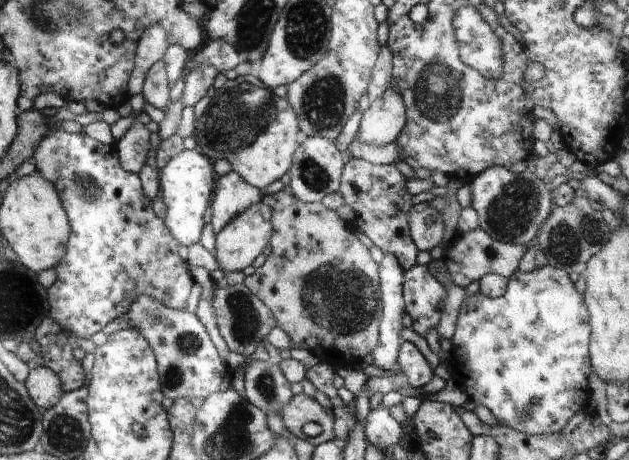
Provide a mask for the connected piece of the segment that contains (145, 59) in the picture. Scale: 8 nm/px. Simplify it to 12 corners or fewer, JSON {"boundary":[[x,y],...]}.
{"boundary":[[153,24],[137,48],[131,96],[143,92],[147,72],[163,60],[171,40]]}

